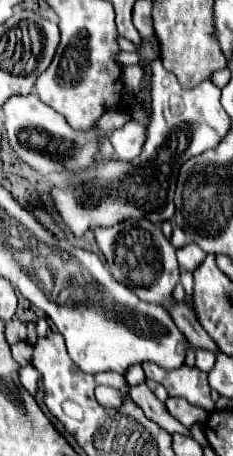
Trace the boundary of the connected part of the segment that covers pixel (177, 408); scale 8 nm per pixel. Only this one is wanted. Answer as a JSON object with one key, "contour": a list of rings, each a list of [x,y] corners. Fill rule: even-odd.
{"contour":[[[168,399],[166,401],[166,407],[168,407],[168,413],[174,417],[174,419],[178,419],[184,427],[192,427],[194,423],[198,423],[198,421],[202,421],[204,417],[208,417],[208,411],[204,411],[204,409],[200,409],[200,407],[194,407],[194,405],[190,405],[188,401],[184,401],[184,399]]]}

